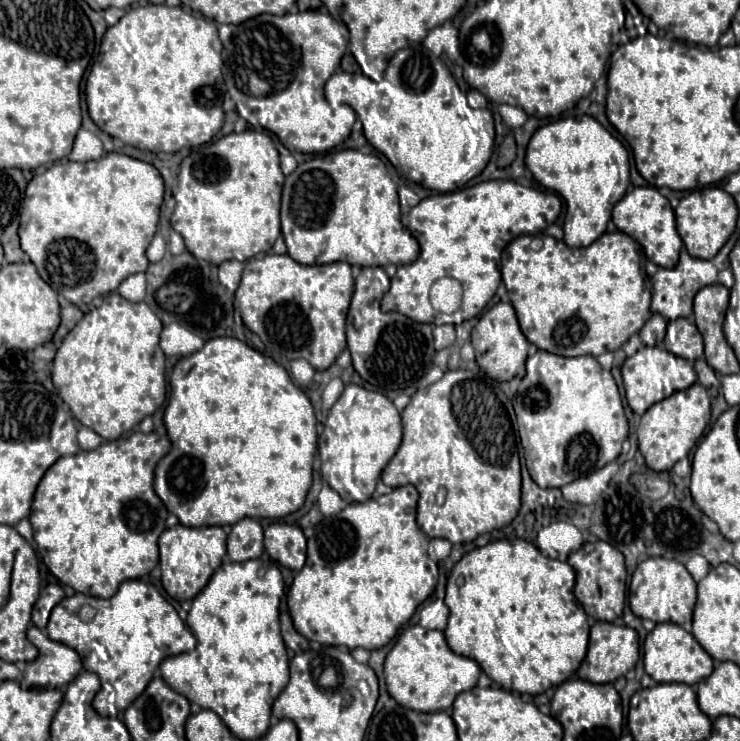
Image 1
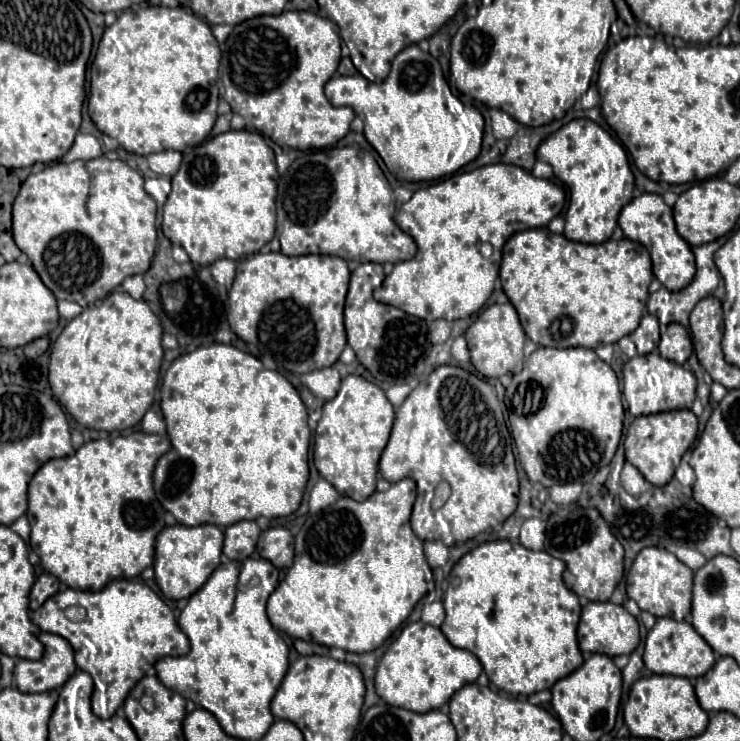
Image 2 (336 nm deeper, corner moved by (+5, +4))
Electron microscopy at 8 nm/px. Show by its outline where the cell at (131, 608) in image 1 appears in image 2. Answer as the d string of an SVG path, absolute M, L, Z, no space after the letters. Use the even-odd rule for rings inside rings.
M135 579L114 580L98 592L72 588L59 592L42 604L34 620L44 632L58 634L72 644L78 668L88 672L93 679L91 707L93 713L102 719L115 714L134 684L156 664L156 660L162 656L184 656L190 650L190 640L178 628L172 610L143 581ZM71 606L84 606L88 616L77 622L68 619L65 610ZM86 620L90 630L86 628Z

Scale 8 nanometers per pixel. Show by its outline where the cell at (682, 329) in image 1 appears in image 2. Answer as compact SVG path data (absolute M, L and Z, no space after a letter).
M670 324L660 337L658 352L676 364L684 364L692 354L692 340L686 328L682 324Z

